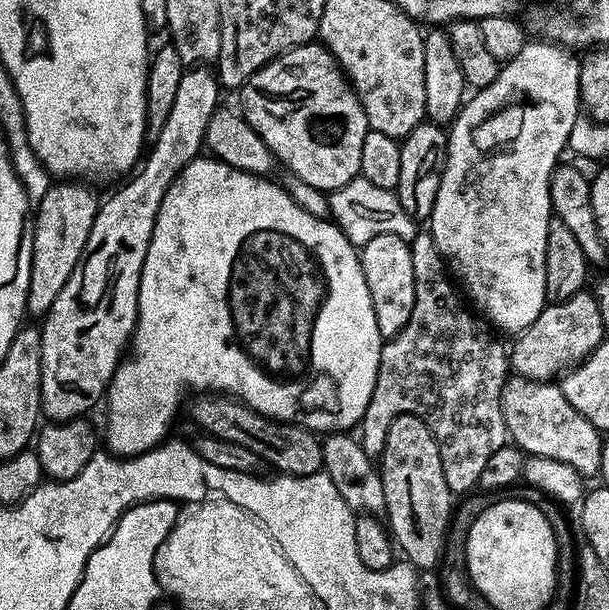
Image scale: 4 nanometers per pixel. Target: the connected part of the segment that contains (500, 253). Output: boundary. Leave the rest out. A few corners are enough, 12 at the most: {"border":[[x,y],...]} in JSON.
{"border":[[481,87],[430,233],[497,332],[546,305],[574,107]]}

